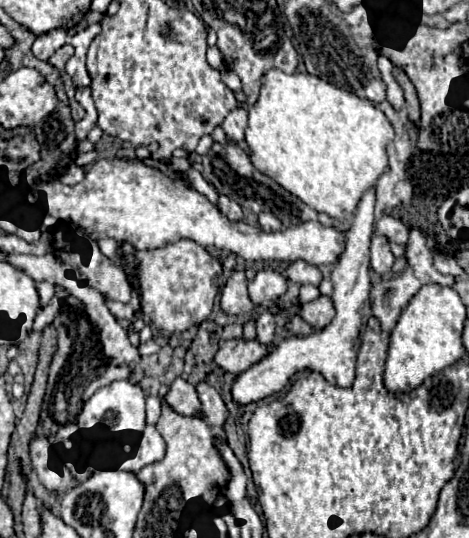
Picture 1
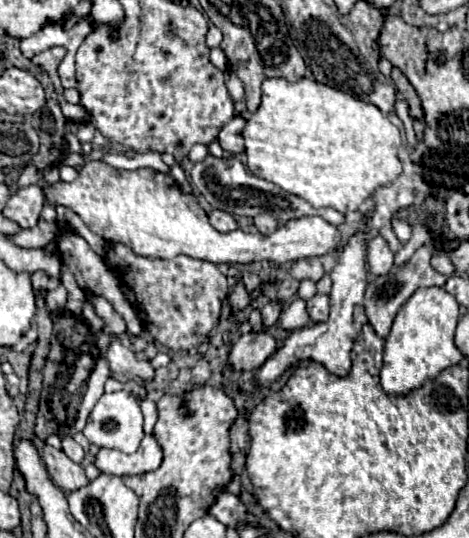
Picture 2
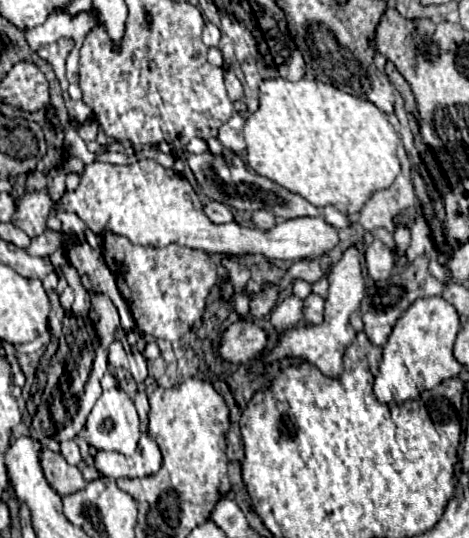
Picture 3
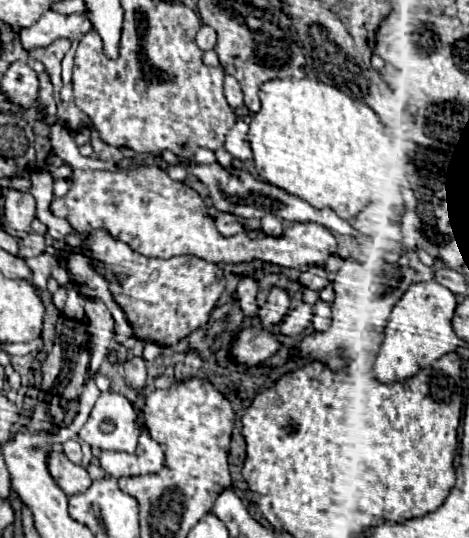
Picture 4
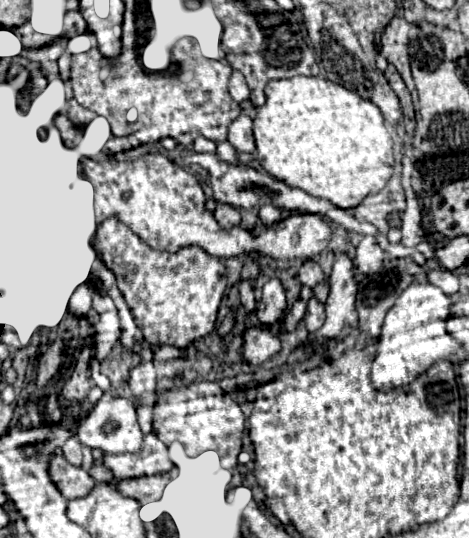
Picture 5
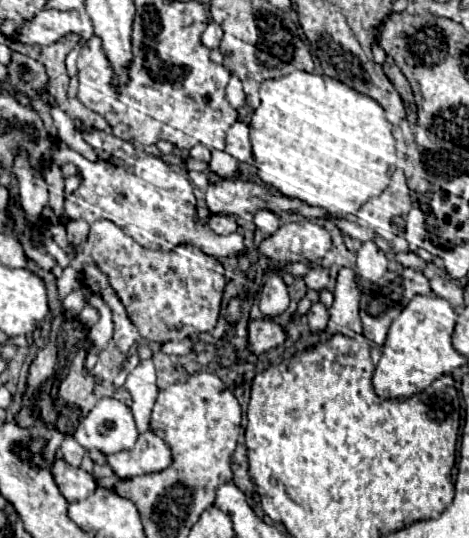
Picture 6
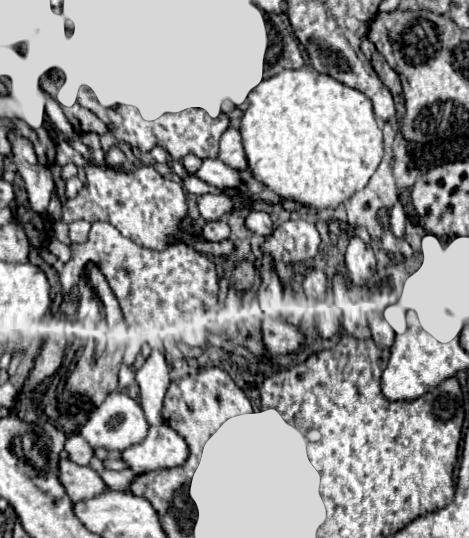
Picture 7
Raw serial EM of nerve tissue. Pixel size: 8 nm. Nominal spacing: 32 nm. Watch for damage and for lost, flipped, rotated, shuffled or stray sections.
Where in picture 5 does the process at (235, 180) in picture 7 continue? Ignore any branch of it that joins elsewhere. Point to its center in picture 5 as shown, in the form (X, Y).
(225, 152)

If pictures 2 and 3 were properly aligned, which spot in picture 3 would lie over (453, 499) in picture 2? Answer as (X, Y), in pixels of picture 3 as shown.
(440, 505)

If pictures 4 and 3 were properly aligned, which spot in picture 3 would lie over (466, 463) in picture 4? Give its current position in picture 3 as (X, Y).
(466, 480)

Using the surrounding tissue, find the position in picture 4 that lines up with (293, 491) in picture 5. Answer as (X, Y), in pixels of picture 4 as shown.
(283, 491)

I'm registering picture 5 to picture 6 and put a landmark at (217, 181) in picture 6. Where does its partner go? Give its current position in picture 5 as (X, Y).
(222, 173)

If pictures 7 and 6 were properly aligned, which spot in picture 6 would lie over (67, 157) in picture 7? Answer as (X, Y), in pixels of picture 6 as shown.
(65, 158)

